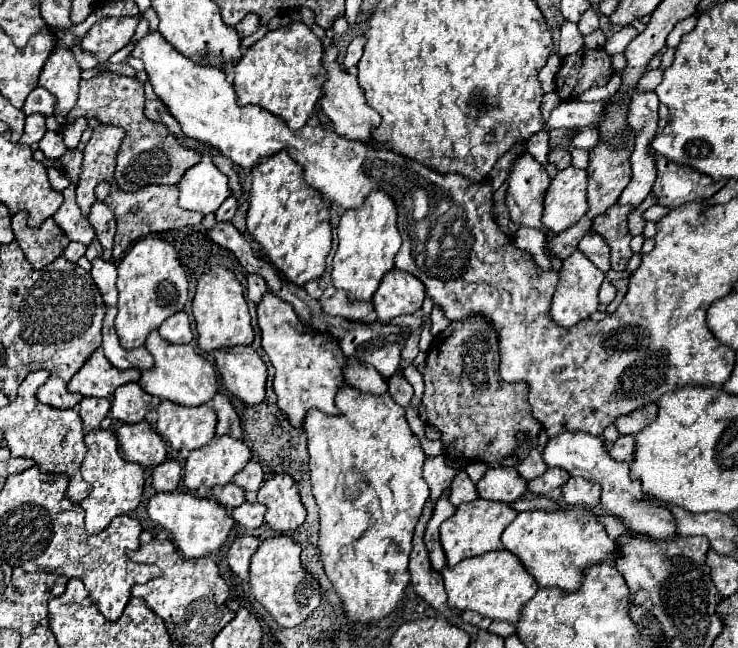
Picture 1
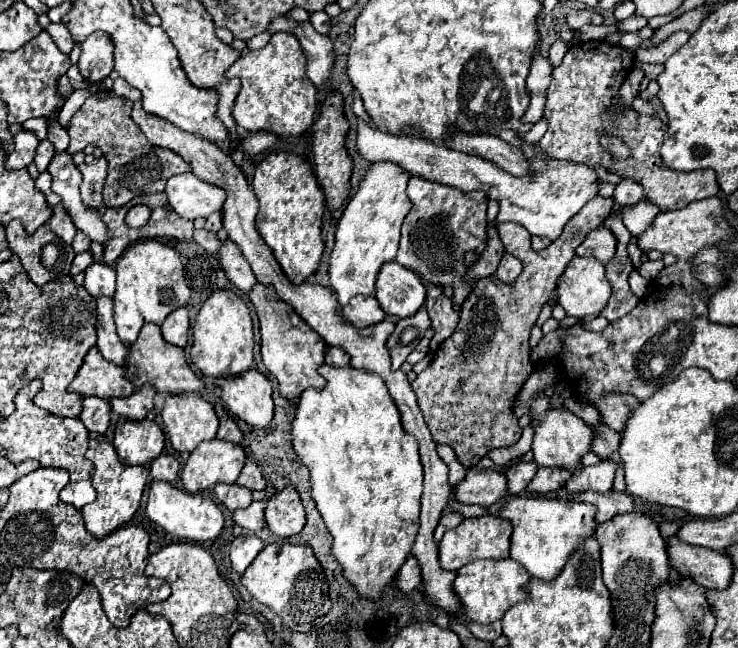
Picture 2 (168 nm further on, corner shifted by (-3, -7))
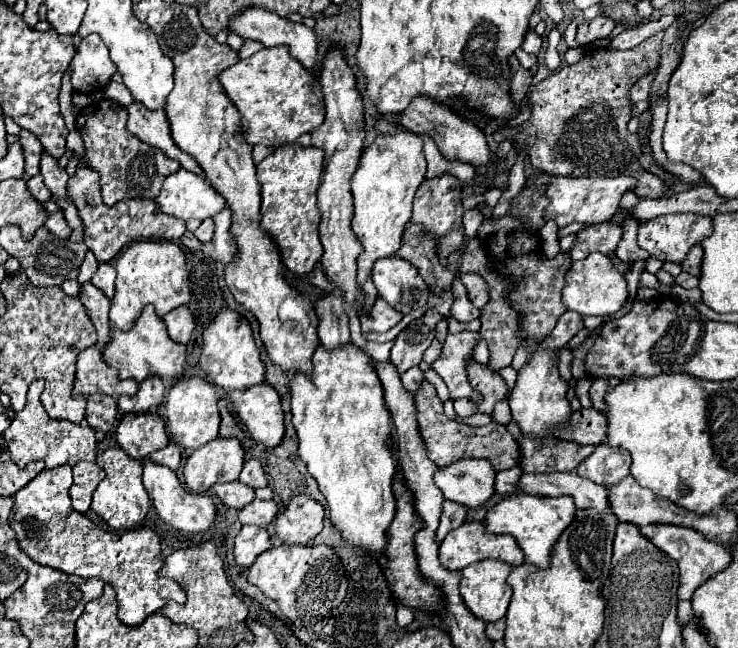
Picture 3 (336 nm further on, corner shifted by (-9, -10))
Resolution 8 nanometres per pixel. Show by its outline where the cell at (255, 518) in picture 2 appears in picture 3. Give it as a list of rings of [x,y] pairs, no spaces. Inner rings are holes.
[[[252,500],[242,510],[238,510],[238,518],[242,524],[256,524],[256,526],[268,526],[278,512],[278,506],[274,500]]]

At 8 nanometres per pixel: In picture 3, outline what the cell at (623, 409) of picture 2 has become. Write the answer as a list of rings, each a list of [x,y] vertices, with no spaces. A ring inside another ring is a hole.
[[[594,378],[592,380],[592,386],[590,386],[590,400],[592,400],[592,406],[600,412],[604,412],[604,394],[608,390],[608,386],[616,386],[618,384],[618,378]]]

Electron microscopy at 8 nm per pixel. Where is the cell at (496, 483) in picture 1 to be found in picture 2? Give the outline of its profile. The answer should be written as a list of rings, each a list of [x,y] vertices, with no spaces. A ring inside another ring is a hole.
[[[468,469],[464,481],[456,487],[456,499],[466,505],[484,505],[490,507],[500,499],[508,497],[508,483],[504,473],[496,469]]]

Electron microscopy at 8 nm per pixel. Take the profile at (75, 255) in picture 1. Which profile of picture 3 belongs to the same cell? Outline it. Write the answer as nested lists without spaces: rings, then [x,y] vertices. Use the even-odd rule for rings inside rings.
[[[88,252],[86,258],[84,258],[84,262],[82,262],[82,266],[80,266],[78,282],[80,282],[80,284],[82,284],[82,282],[88,282],[88,280],[94,276],[96,268],[98,268],[98,260],[96,260],[96,256],[94,256],[92,252]]]

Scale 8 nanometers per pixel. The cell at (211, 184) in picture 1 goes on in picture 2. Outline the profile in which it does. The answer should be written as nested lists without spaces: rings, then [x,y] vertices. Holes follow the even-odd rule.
[[[192,173],[170,177],[164,191],[168,193],[170,207],[184,219],[208,217],[214,211],[222,211],[226,199],[220,187],[212,187],[212,183],[204,183]]]

